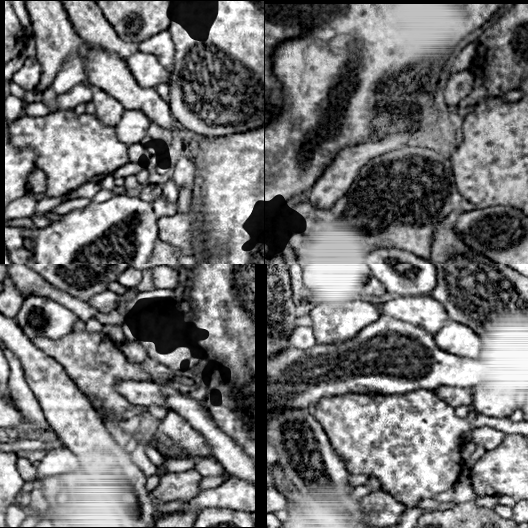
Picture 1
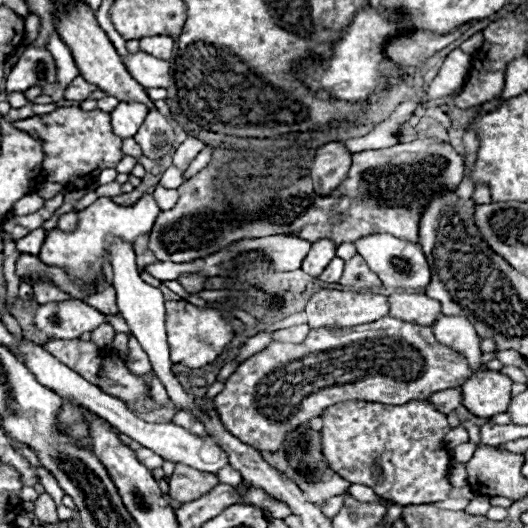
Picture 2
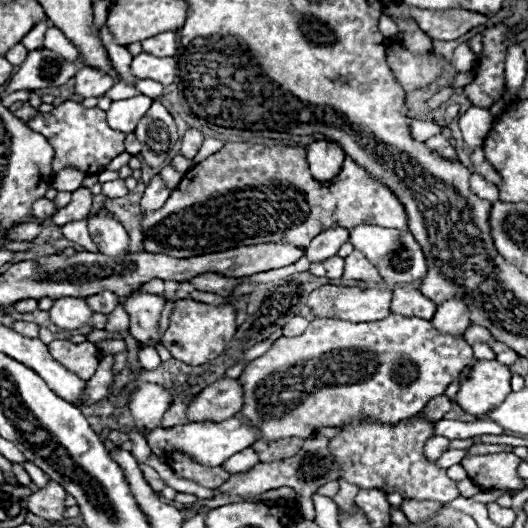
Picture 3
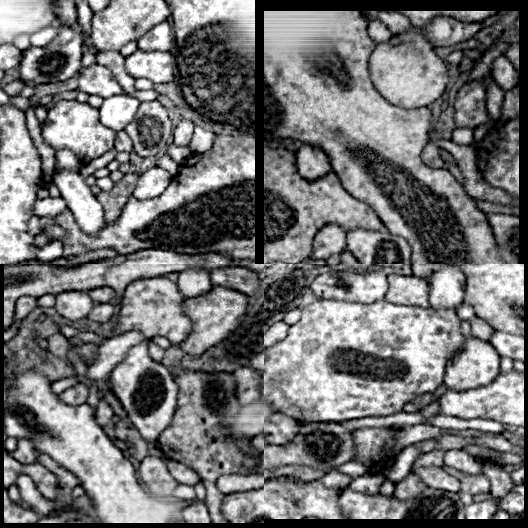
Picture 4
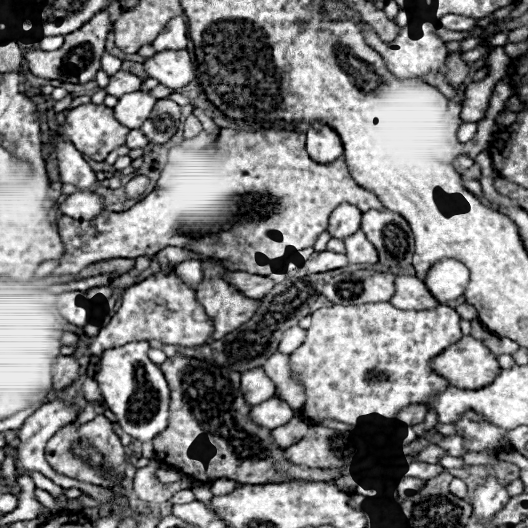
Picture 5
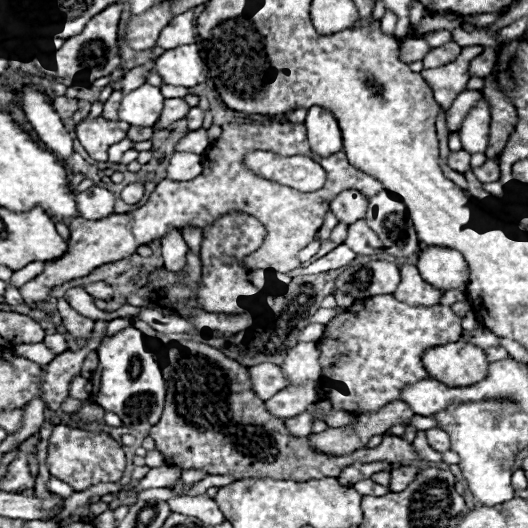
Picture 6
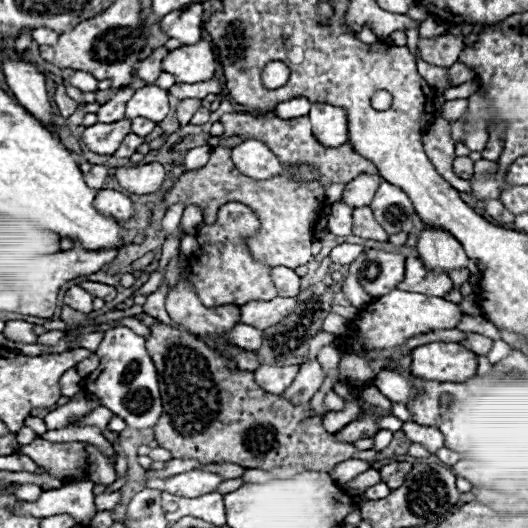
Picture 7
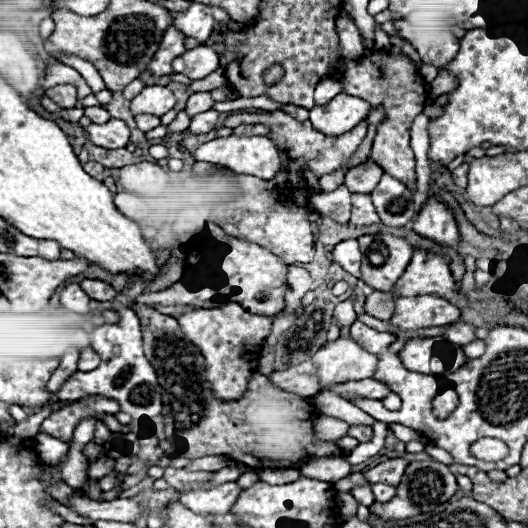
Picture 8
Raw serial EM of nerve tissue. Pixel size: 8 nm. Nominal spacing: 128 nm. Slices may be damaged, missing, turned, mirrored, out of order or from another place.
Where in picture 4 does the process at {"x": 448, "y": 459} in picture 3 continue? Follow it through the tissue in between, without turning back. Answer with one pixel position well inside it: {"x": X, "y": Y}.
{"x": 435, "y": 459}

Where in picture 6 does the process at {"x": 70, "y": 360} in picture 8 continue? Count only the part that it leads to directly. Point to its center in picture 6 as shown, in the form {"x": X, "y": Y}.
{"x": 82, "y": 389}

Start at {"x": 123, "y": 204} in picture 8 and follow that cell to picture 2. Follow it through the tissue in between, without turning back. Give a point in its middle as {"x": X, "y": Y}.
{"x": 26, "y": 206}

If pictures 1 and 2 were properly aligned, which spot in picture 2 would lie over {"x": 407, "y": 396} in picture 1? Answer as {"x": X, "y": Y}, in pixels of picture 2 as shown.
{"x": 405, "y": 396}

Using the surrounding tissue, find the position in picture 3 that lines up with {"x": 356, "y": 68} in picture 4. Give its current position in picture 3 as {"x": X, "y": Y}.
{"x": 366, "y": 58}

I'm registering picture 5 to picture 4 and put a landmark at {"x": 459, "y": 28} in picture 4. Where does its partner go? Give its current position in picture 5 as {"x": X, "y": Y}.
{"x": 469, "y": 18}

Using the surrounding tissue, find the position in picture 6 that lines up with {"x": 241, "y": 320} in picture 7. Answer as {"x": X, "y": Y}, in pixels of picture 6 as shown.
{"x": 241, "y": 320}

